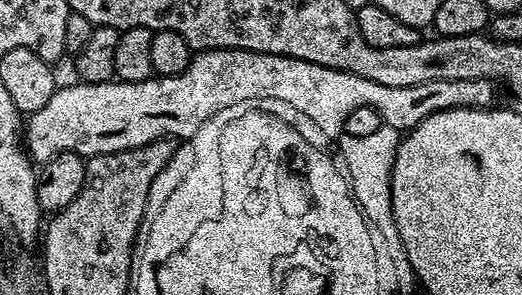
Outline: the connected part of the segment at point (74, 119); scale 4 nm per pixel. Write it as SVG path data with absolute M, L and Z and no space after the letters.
M206 48L198 51L196 55L190 59L188 66L179 74L174 76L154 75L148 80L140 80L139 82L127 82L126 80L111 79L107 82L99 82L98 84L87 84L84 82L72 82L66 88L58 87L54 91L51 102L47 102L47 106L43 106L43 110L32 113L28 117L27 123L23 128L23 144L27 149L30 157L34 161L44 162L52 158L60 152L78 152L83 157L102 156L103 154L111 154L112 152L122 152L123 150L131 150L132 148L141 148L144 144L150 144L156 140L164 140L166 138L188 138L196 136L202 131L203 125L209 121L217 112L222 112L225 108L235 108L238 106L248 105L250 102L265 102L261 100L282 100L285 104L290 104L297 112L302 112L319 131L325 136L340 137L345 130L347 122L347 114L351 114L351 110L359 110L359 106L371 106L381 116L381 123L397 129L398 132L404 134L409 129L415 127L419 122L423 122L423 118L427 118L436 112L443 110L451 110L452 108L488 108L494 103L493 88L495 88L492 80L460 80L459 82L423 82L419 86L383 86L383 82L371 82L371 78L363 78L359 74L351 74L343 70L335 70L331 66L319 66L315 62L307 62L299 58L291 58L290 56L280 56L279 54L263 54L262 52L252 52L251 50L243 50L242 48Z

